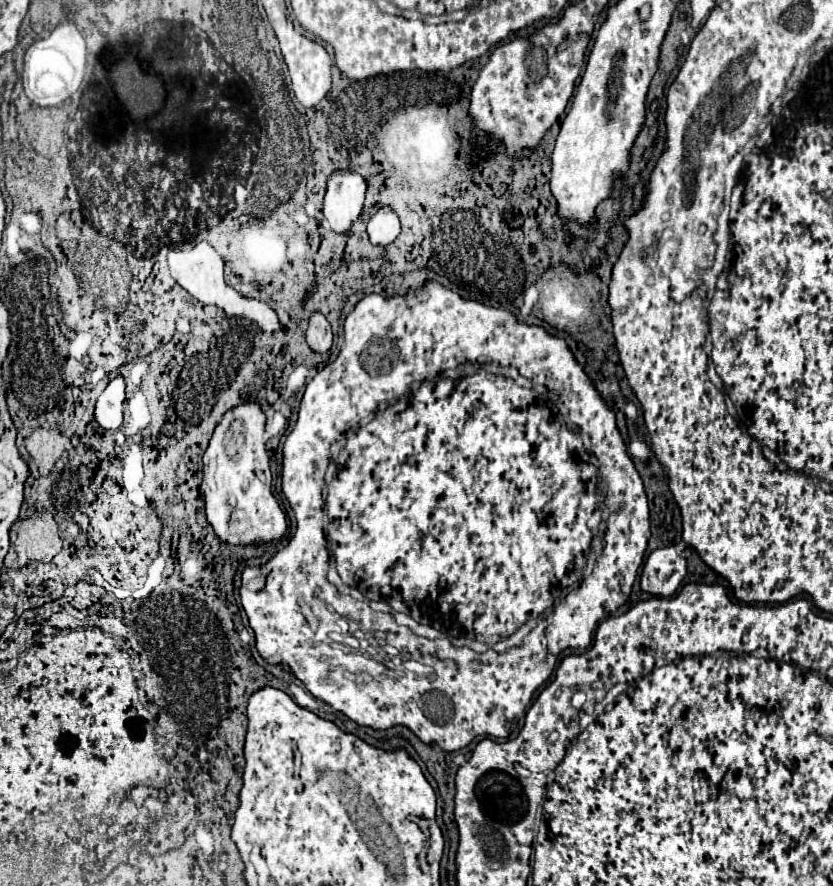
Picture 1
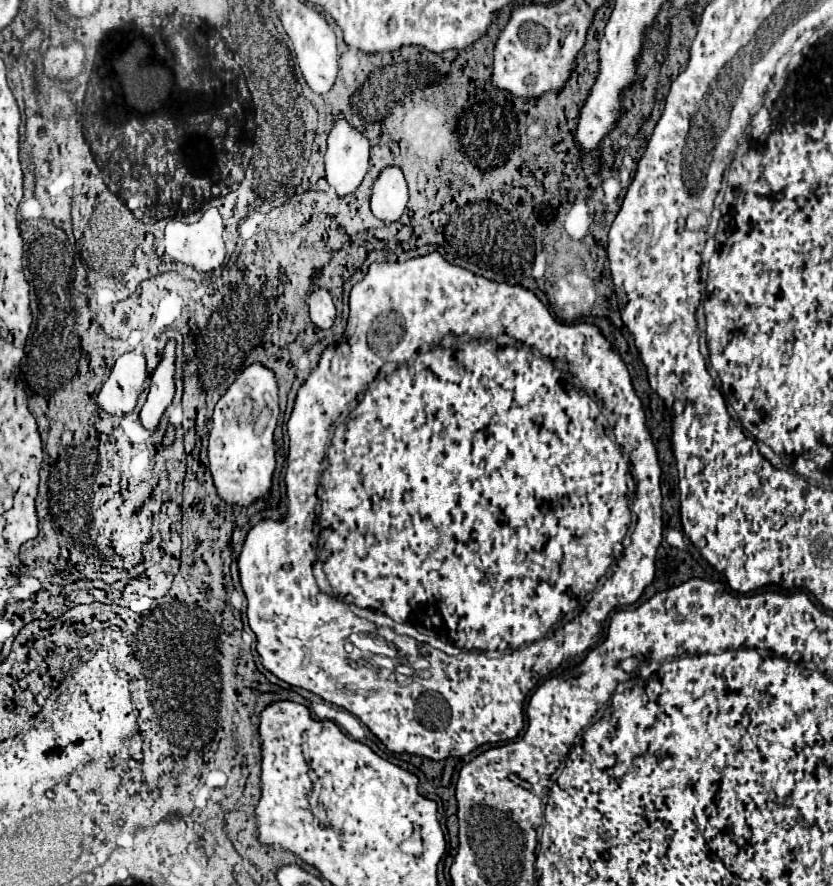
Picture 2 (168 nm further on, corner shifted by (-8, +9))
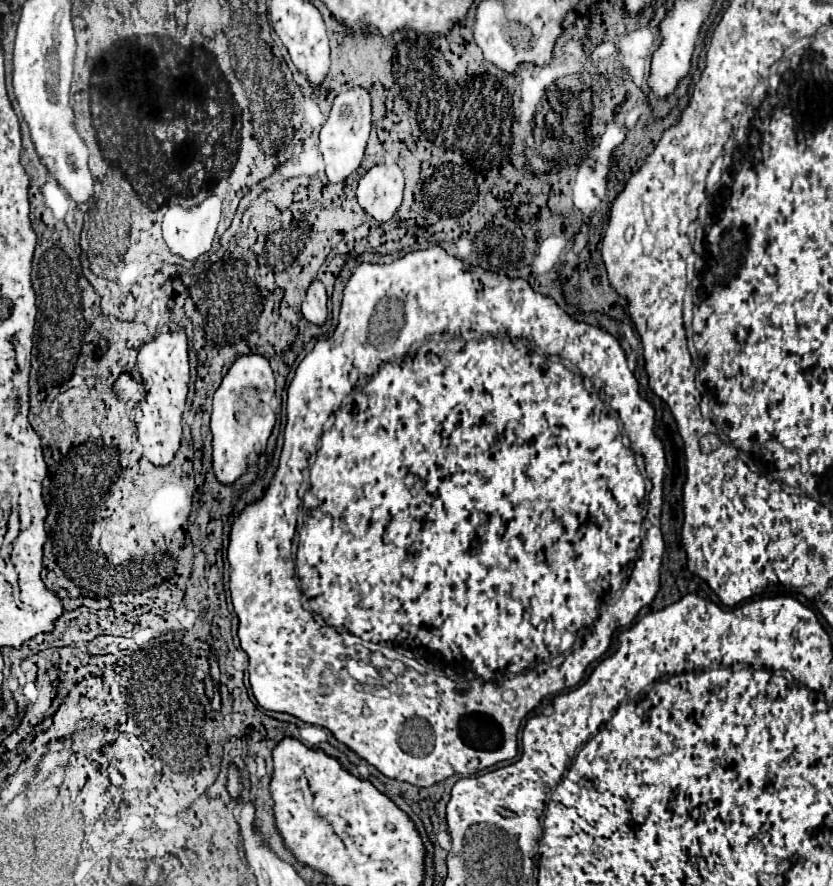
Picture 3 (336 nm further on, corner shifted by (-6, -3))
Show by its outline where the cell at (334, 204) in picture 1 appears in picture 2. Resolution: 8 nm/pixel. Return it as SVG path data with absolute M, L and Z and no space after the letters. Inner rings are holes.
M339 112L335 116L333 128L327 136L327 152L325 152L325 168L327 168L327 182L335 188L339 196L347 196L357 190L363 176L369 168L369 140L359 132L349 120L345 120L345 114Z

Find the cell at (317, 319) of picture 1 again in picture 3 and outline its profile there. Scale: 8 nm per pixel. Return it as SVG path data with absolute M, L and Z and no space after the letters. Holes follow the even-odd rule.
M313 282L307 290L307 296L305 296L305 302L303 302L303 316L307 322L311 324L317 324L317 326L323 326L327 322L327 292L325 292L325 286L321 282Z

